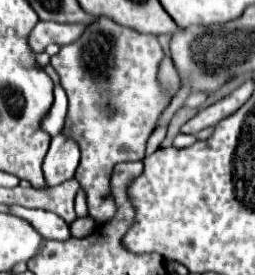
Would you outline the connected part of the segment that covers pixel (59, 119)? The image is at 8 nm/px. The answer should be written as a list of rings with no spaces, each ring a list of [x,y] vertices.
[[[60,85],[54,87],[54,103],[50,107],[50,111],[42,117],[40,127],[50,135],[56,137],[62,127],[64,127],[64,117],[66,117],[66,93]]]

